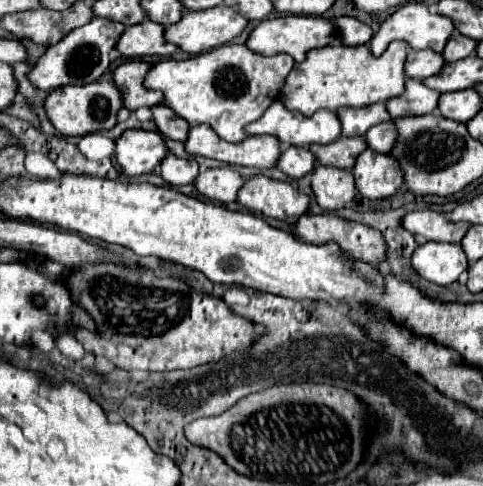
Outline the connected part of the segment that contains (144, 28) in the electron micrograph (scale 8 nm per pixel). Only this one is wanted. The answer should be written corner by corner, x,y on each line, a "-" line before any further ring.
146,20
138,26
126,28
116,50
130,58
144,58
144,56
172,56
178,48
166,42
162,24

